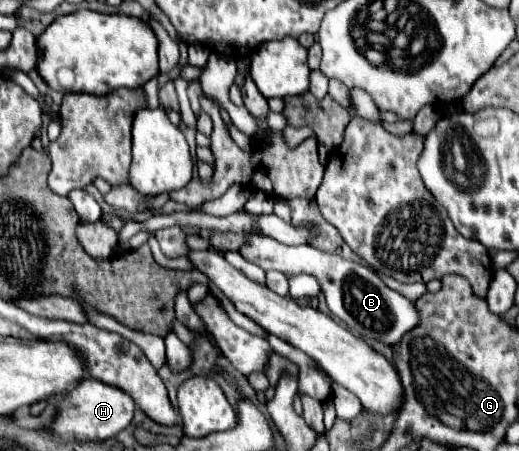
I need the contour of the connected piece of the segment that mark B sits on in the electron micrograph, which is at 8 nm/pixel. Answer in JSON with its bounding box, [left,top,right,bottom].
[239,235,417,345]

